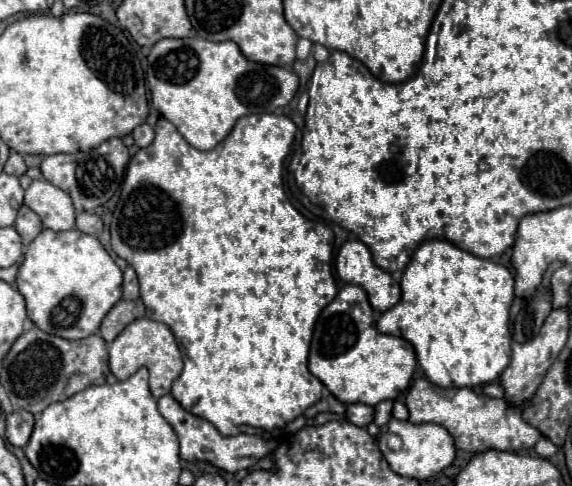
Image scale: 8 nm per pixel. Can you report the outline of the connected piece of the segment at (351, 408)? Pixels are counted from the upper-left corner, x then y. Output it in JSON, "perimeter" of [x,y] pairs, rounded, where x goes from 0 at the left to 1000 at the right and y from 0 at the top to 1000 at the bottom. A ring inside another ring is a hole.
{"perimeter":[[[617,829],[617,833],[607,833],[607,862],[617,870],[617,874],[628,874],[628,879],[642,879],[656,858],[656,842],[649,833],[638,833],[638,829]]]}

